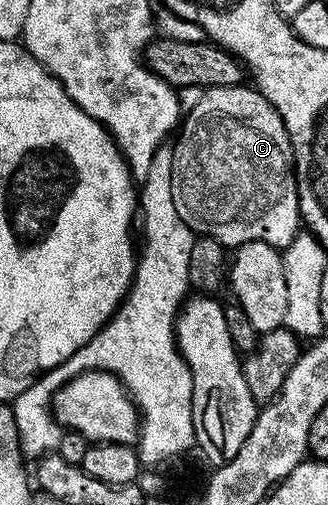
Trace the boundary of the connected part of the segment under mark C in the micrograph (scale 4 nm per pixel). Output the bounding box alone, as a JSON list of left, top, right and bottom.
[172,85,302,249]

